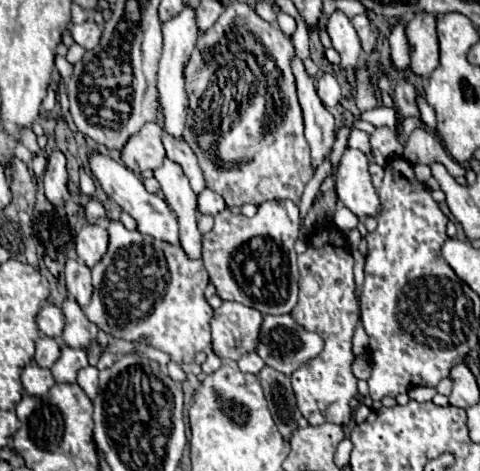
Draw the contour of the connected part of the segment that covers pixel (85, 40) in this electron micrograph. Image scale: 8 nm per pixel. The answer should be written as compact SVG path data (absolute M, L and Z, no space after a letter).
M86 20L84 24L72 26L70 32L72 32L72 38L76 40L76 44L80 44L84 50L96 48L100 42L100 36L102 36L102 30L100 30L100 26L96 26L94 20Z

